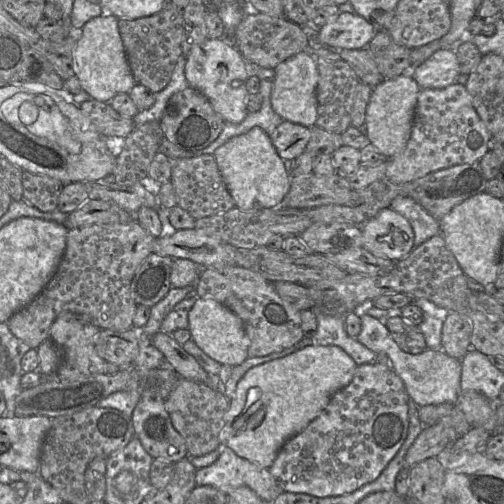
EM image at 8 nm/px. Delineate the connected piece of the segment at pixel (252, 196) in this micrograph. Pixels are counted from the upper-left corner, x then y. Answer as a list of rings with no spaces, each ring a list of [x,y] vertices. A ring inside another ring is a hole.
[[[253,127],[248,132],[231,138],[217,148],[213,156],[235,207],[249,211],[282,204],[290,189],[290,174],[269,135],[260,127]]]

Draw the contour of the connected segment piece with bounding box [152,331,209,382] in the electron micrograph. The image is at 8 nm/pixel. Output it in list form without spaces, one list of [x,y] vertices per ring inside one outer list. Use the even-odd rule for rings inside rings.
[[[158,332],[152,337],[153,345],[161,351],[165,362],[169,363],[181,378],[194,382],[206,382],[209,375],[196,359],[177,343],[171,334]]]

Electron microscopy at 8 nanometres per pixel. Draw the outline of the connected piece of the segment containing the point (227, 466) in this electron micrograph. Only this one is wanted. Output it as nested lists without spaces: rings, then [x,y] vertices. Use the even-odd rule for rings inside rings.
[[[227,446],[221,448],[220,456],[213,464],[197,469],[195,483],[196,486],[212,486],[226,494],[240,486],[247,486],[266,503],[272,503],[283,492],[269,469],[262,468],[254,462],[238,456]]]

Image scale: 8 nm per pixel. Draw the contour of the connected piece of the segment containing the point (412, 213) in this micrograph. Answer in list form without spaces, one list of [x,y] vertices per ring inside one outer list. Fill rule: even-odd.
[[[397,196],[391,202],[390,208],[406,218],[410,223],[414,231],[413,249],[430,238],[441,235],[439,221],[414,199],[407,196]]]

